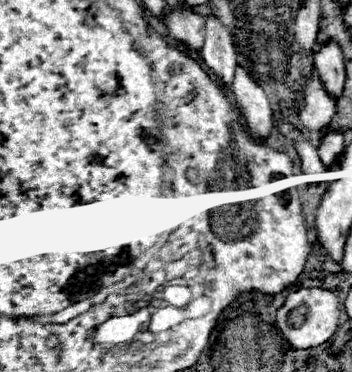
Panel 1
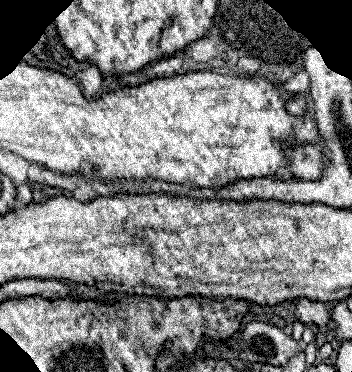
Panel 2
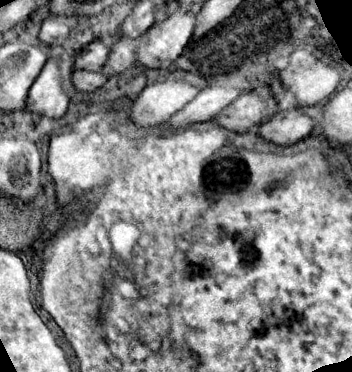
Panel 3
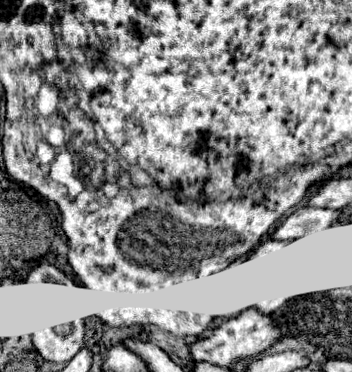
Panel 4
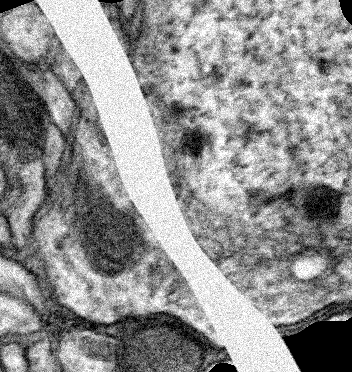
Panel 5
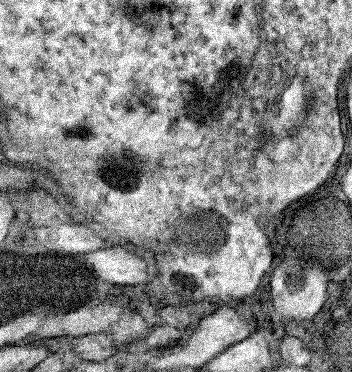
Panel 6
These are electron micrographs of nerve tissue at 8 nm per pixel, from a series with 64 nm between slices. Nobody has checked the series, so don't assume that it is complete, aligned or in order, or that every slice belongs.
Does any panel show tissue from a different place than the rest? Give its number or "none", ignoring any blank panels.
2

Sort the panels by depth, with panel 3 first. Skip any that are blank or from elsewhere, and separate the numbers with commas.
3, 6, 1, 5, 4

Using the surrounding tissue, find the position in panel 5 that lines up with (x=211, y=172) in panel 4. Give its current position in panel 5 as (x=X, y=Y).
(x=177, y=144)

